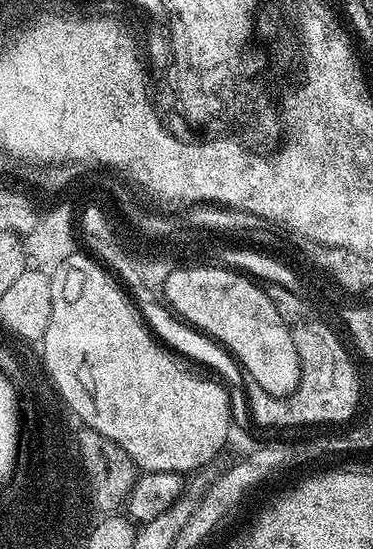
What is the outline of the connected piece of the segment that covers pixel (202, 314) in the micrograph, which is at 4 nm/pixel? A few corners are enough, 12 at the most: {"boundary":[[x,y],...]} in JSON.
{"boundary":[[173,267],[164,300],[284,396],[299,355],[277,305],[244,272]]}

